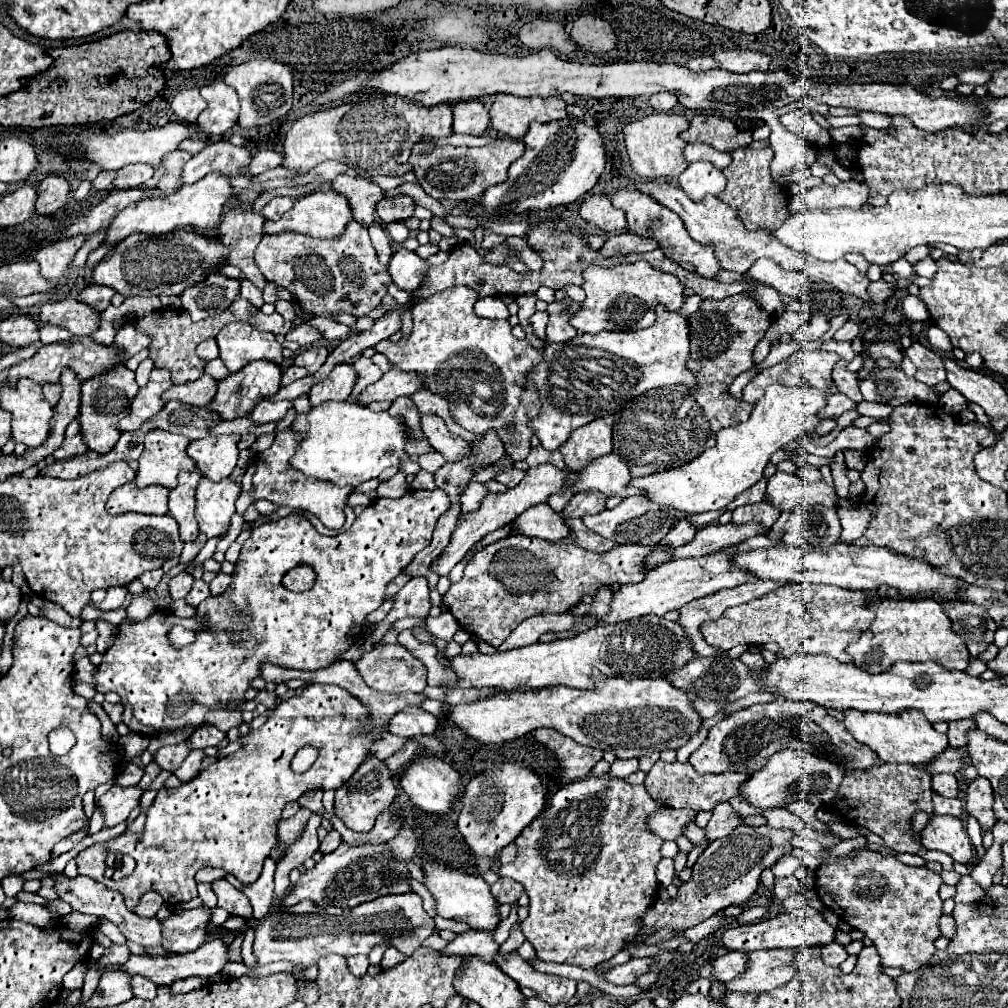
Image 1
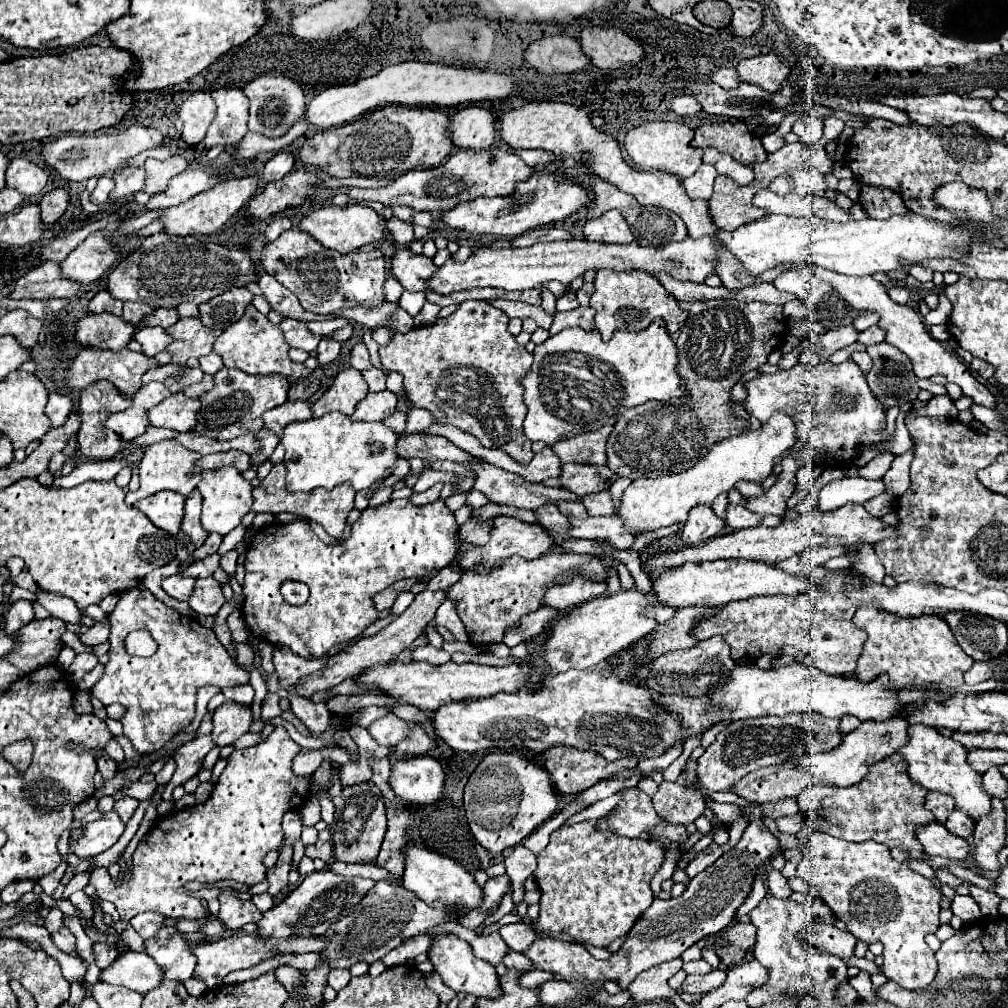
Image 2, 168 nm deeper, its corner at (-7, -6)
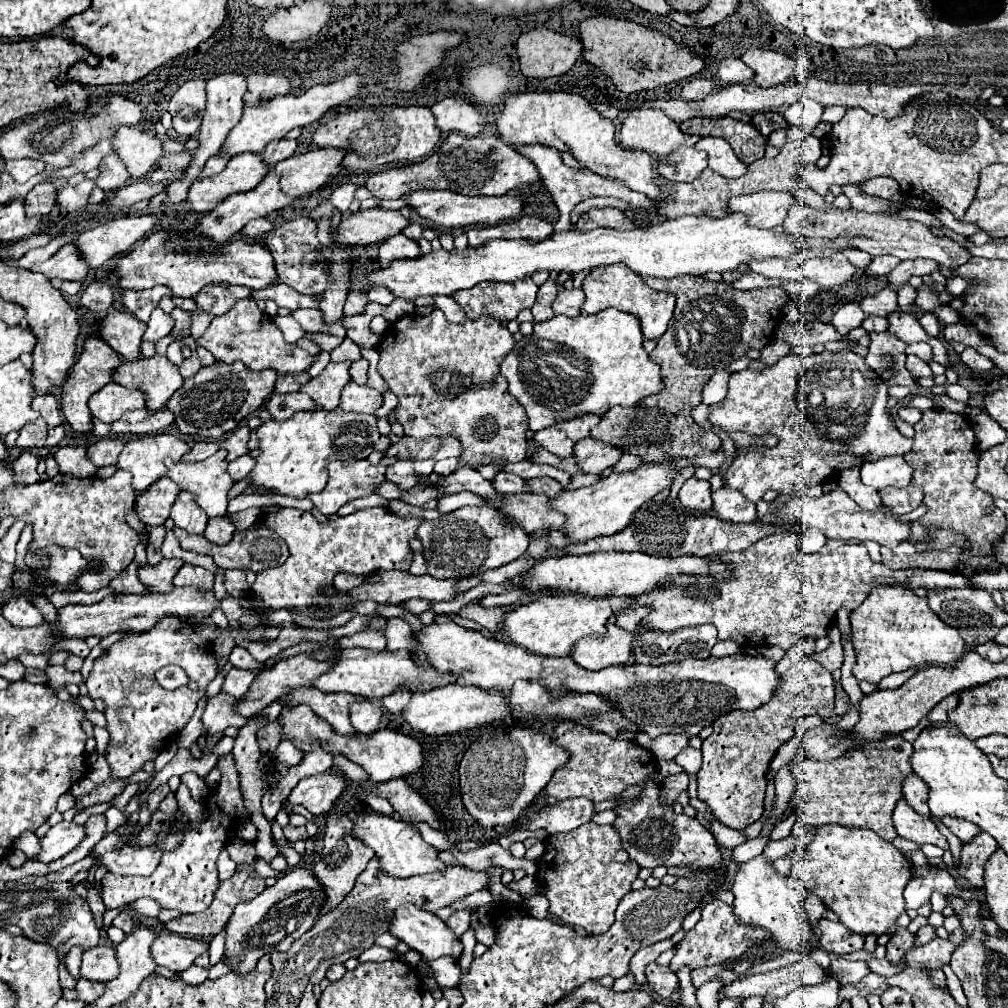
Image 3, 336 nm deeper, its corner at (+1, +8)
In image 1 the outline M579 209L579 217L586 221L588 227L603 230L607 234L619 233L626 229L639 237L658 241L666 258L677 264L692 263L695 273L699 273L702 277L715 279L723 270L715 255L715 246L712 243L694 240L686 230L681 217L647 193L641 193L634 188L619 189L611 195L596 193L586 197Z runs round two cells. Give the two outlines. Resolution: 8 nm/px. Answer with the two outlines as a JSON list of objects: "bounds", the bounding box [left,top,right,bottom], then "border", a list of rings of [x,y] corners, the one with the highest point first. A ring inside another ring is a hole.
[{"bounds":[611,188,723,279],"border":[[[624,188],[612,193],[611,200],[618,209],[626,213],[626,230],[636,233],[639,237],[658,241],[666,258],[677,264],[681,262],[692,263],[695,267],[695,273],[710,279],[715,279],[716,275],[723,270],[715,255],[715,246],[712,243],[694,240],[686,230],[681,217],[673,213],[668,207],[658,203],[652,196],[641,193],[641,191],[634,188]]]},{"bounds":[579,193,627,234],"border":[[[596,193],[582,201],[579,217],[588,227],[603,230],[607,234],[619,233],[627,228],[626,213],[618,209],[611,200],[611,195]]]}]

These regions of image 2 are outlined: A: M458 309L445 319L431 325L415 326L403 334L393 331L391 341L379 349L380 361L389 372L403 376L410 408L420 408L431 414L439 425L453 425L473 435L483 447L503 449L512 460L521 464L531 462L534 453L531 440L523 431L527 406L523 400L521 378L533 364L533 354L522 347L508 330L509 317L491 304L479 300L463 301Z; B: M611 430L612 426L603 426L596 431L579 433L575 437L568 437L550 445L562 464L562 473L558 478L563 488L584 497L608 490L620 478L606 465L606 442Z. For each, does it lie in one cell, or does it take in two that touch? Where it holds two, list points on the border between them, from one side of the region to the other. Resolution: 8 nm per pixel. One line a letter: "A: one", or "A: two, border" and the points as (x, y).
A: one
B: two, border (562, 464), (566, 462), (605, 464)

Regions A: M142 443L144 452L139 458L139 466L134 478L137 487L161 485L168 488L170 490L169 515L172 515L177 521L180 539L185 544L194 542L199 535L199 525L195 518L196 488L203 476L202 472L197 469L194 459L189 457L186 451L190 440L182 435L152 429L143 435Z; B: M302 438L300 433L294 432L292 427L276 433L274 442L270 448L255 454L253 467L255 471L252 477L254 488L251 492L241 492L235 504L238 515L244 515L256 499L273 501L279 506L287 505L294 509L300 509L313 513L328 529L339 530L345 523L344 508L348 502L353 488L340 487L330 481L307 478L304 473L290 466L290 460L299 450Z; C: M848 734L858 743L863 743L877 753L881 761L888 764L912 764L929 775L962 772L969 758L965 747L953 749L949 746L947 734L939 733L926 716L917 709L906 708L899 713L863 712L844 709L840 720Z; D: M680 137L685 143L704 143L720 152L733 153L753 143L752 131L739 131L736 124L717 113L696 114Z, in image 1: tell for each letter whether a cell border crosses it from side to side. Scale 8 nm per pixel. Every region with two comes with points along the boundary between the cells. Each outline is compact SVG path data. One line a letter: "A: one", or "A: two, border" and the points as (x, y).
A: two, border (196, 469), (184, 469), (177, 476), (176, 486), (170, 490)
B: one
C: two, border (949, 746), (938, 752), (927, 763), (917, 763), (915, 765)
D: one

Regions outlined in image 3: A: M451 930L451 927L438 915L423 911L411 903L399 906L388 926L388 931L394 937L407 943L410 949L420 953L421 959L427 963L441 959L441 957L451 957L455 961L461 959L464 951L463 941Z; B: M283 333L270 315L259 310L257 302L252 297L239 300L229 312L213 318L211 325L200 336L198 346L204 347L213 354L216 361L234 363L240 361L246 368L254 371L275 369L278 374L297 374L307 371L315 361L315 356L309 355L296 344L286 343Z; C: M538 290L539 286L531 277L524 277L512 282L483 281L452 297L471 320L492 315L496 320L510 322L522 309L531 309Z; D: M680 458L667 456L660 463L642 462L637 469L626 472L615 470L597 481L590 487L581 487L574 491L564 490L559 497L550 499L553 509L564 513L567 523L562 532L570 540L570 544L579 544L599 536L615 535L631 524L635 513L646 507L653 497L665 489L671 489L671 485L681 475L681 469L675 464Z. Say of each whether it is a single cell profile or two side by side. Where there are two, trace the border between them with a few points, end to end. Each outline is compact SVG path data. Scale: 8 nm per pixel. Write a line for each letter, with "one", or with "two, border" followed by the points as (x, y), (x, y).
A: one
B: one
C: one
D: one

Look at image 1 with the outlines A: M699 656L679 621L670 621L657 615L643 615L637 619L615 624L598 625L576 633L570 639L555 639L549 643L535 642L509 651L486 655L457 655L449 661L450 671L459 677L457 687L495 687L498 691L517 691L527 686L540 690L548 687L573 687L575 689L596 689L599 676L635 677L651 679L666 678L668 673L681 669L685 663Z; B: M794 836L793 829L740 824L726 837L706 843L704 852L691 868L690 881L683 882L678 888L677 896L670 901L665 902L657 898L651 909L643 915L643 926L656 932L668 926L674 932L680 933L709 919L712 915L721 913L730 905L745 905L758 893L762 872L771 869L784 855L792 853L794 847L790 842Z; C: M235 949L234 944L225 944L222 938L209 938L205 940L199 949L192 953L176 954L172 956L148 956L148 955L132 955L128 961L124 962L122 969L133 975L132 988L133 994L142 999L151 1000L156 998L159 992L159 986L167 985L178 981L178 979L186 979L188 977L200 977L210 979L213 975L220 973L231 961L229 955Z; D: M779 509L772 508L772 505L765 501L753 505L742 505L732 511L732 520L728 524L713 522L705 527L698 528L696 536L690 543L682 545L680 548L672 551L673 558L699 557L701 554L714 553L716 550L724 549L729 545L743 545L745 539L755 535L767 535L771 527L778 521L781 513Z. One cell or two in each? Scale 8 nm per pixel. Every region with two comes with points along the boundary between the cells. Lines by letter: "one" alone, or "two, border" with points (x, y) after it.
A: one
B: one
C: two, border (133, 976), (138, 973), (145, 975), (158, 986)
D: two, border (731, 522), (736, 524), (757, 523), (767, 532)

